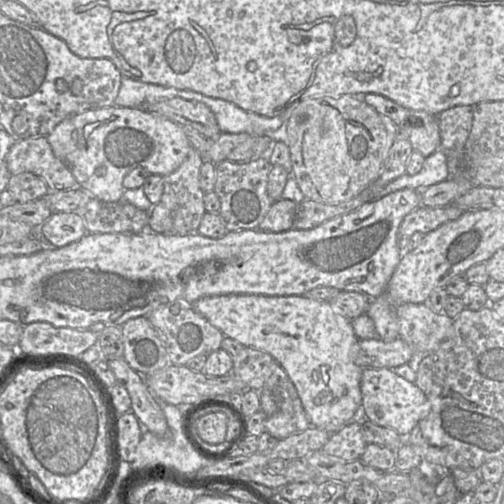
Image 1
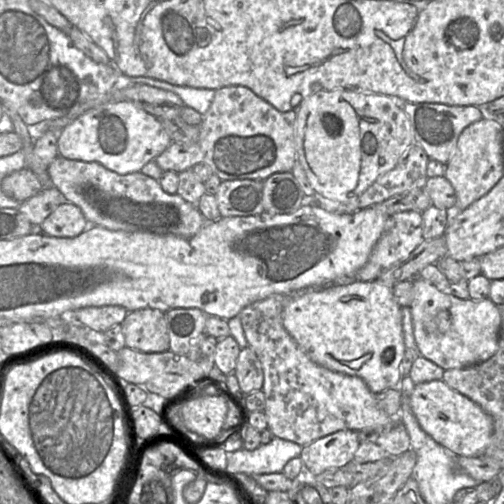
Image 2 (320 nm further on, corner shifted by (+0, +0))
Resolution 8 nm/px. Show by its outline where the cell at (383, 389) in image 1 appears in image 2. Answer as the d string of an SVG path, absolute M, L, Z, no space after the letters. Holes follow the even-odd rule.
M443 380L415 385L410 397L410 407L421 428L437 443L458 456L483 456L493 433L491 416Z

